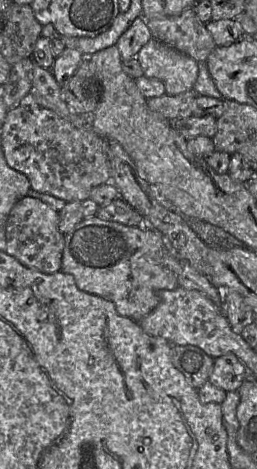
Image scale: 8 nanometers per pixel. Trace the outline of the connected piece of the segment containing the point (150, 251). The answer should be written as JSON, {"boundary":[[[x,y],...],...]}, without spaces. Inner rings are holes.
{"boundary":[[[94,216],[82,219],[65,235],[60,271],[71,274],[80,290],[110,300],[114,303],[118,314],[138,323],[158,304],[159,291],[173,290],[179,286],[178,274],[182,263],[187,262],[171,254],[165,245],[165,238],[156,229],[146,224],[134,227],[125,226]]]}

